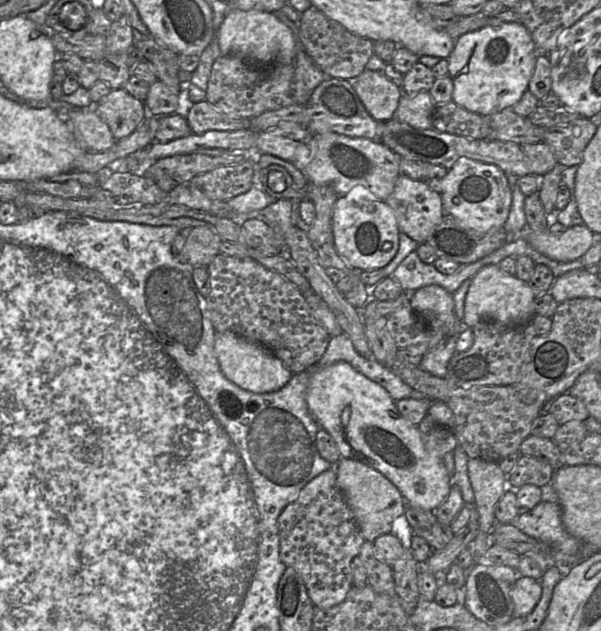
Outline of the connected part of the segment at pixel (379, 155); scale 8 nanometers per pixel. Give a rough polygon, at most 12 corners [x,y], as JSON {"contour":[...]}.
{"contour":[[312,134],[292,163],[339,196],[385,201],[400,175],[378,140]]}

